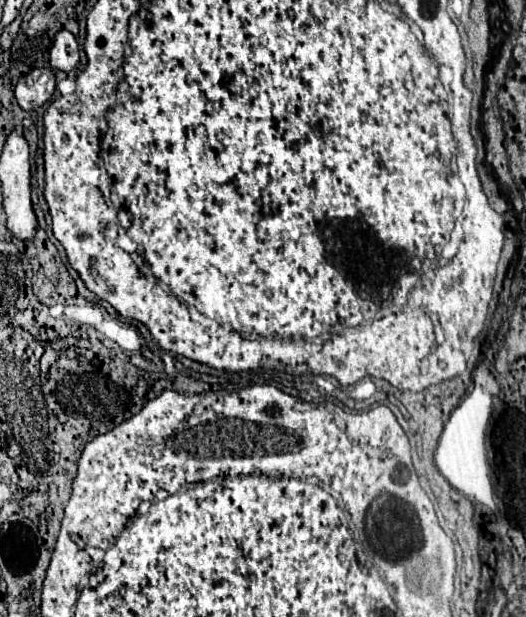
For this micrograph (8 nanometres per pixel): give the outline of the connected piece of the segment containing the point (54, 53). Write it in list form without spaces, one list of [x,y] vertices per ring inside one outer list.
[[[60,30],[50,48],[50,66],[54,66],[56,70],[70,72],[72,68],[78,66],[78,62],[80,62],[80,54],[74,34],[68,30]]]

